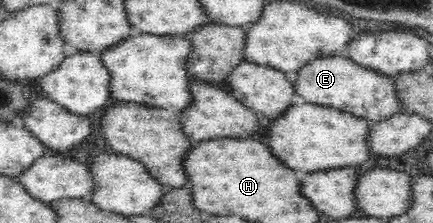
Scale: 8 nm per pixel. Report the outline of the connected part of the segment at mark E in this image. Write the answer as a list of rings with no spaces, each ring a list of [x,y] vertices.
[[[330,56],[314,59],[298,71],[294,91],[304,101],[317,106],[330,106],[373,124],[401,110],[392,78],[357,65],[348,57]]]

